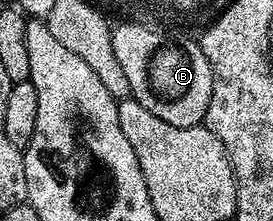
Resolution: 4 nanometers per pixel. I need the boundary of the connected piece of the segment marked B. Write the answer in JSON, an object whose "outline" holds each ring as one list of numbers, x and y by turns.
{"outline":[[123,21,112,27,112,44,114,54,126,72,126,81,130,81,131,98,138,102,154,117,162,117,162,121,170,121,170,125,179,127,198,127,204,123,204,114,208,112,212,96,212,66,206,61,206,53,199,42,188,35,175,35,168,27,155,27,145,21]]}

